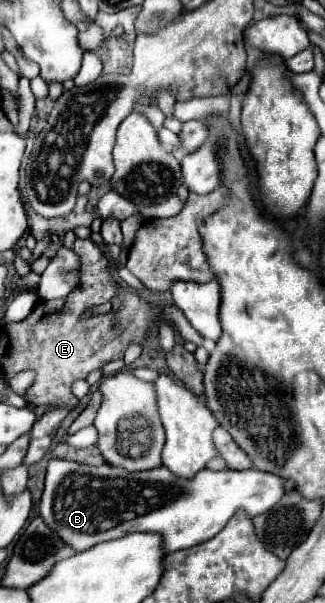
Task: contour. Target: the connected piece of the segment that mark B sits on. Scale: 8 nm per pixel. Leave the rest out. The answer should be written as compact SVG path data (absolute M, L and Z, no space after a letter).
M56 457L48 461L44 485L40 515L76 551L86 551L96 543L136 531L160 533L168 553L188 549L218 535L236 511L244 511L254 519L270 511L284 495L284 479L258 469L202 469L194 479L182 479L168 467L130 473L122 467L108 467L108 463L94 467Z

